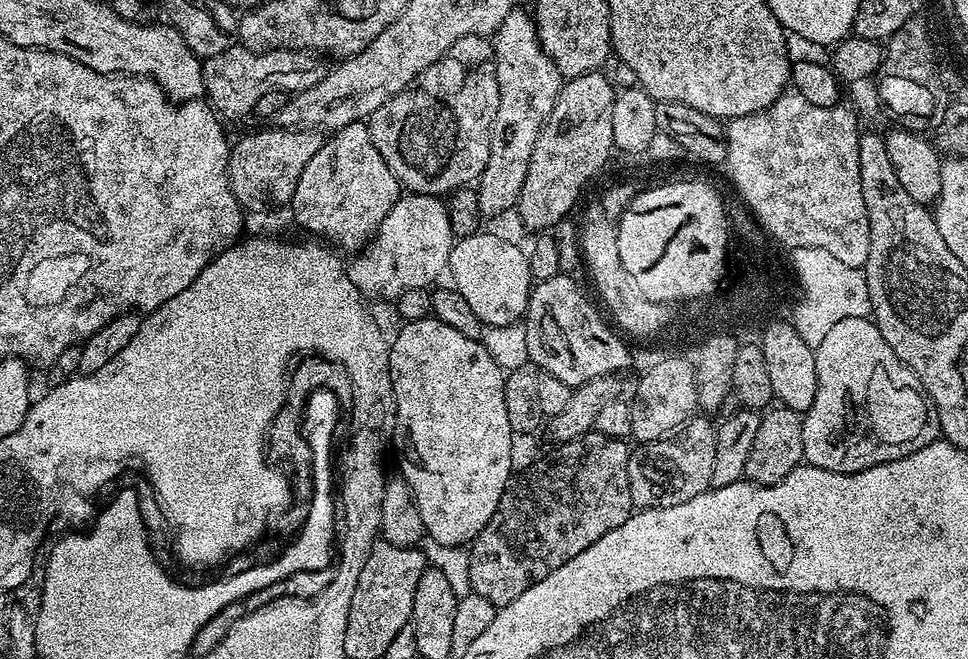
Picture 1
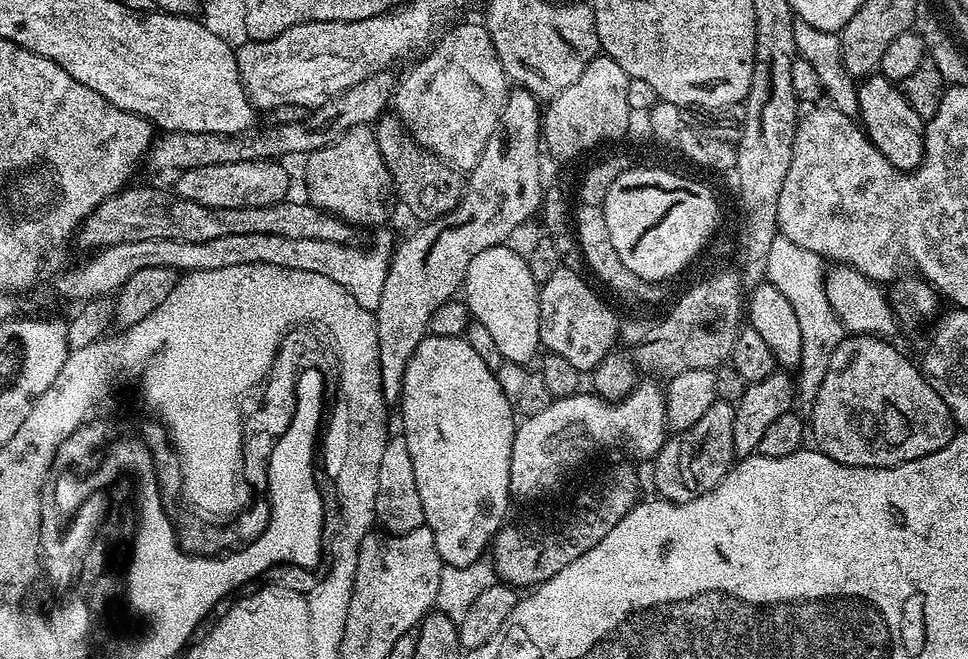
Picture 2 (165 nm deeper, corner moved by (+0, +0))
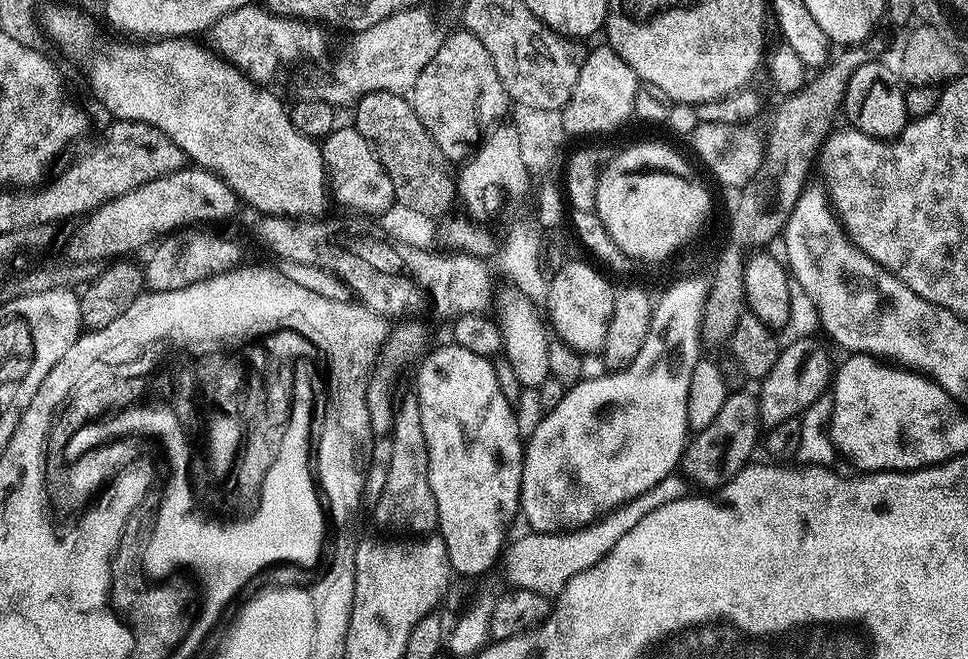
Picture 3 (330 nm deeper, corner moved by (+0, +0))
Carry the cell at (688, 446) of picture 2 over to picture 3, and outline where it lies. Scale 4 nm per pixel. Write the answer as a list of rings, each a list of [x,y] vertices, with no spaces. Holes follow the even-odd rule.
[[[748,390],[733,391],[726,398],[722,410],[718,410],[714,422],[710,422],[706,430],[695,433],[689,439],[682,457],[683,475],[692,484],[702,484],[706,487],[703,489],[715,490],[737,476],[745,464],[753,459],[752,451],[758,448],[761,436],[760,405],[757,397],[753,393],[751,396]]]

